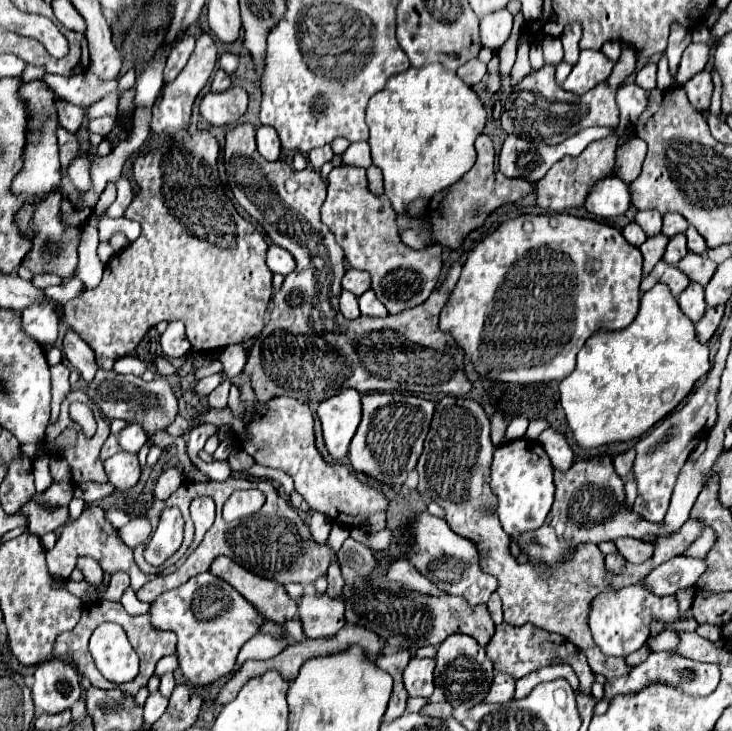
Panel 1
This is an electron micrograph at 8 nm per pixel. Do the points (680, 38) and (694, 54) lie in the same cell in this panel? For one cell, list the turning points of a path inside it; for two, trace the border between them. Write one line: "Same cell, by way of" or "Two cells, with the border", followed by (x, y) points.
Two cells, with the border (680, 86), (677, 83), (677, 80), (675, 79), (676, 70), (680, 58), (682, 57), (683, 51), (692, 42)

